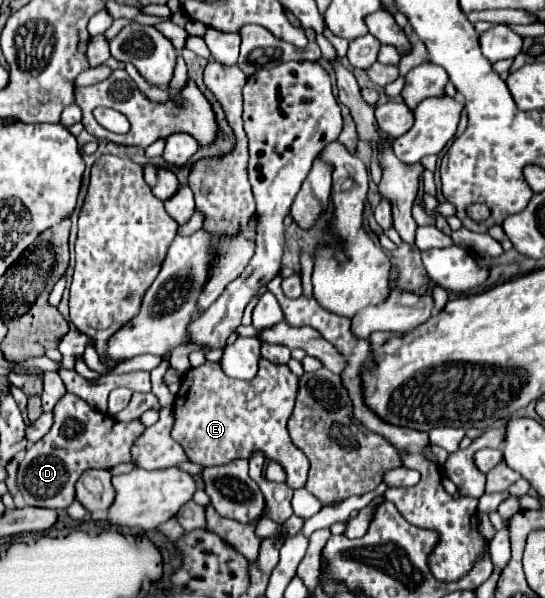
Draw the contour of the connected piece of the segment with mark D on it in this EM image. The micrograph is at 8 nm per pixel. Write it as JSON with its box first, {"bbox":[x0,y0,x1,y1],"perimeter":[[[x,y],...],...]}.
{"bbox":[18,393,144,509],"perimeter":[[[66,393],[54,407],[54,425],[38,443],[26,449],[18,467],[18,485],[24,501],[34,507],[66,509],[76,499],[74,485],[86,469],[112,469],[118,463],[132,461],[132,445],[144,433],[140,419],[132,421],[132,433],[126,423],[116,421],[108,413],[94,411],[86,401]]]}

